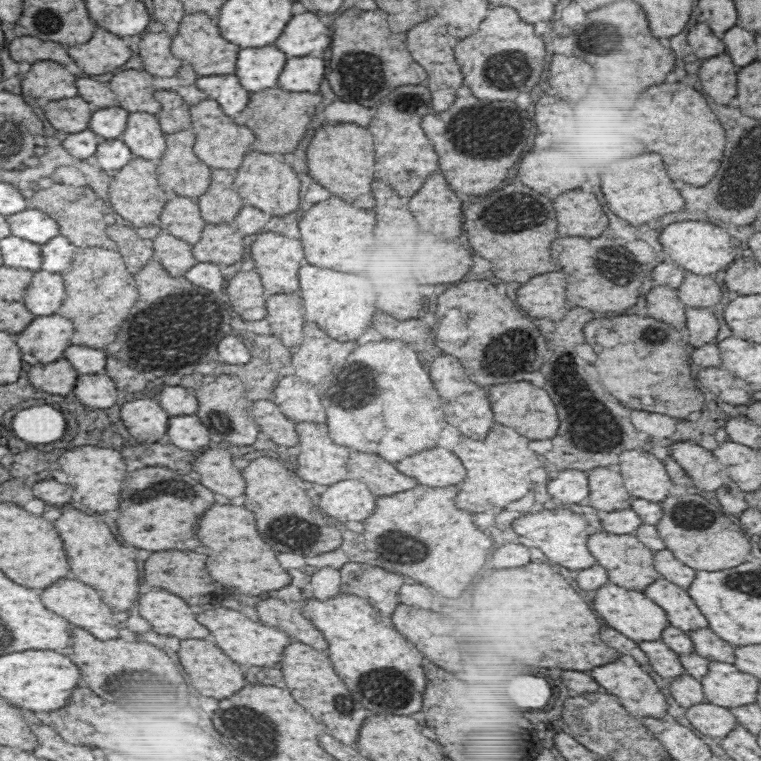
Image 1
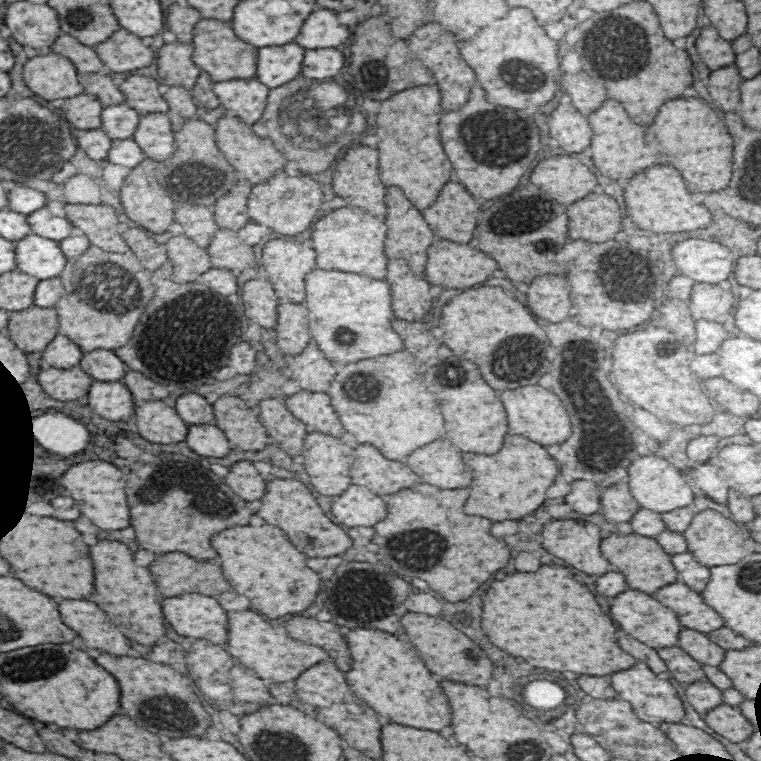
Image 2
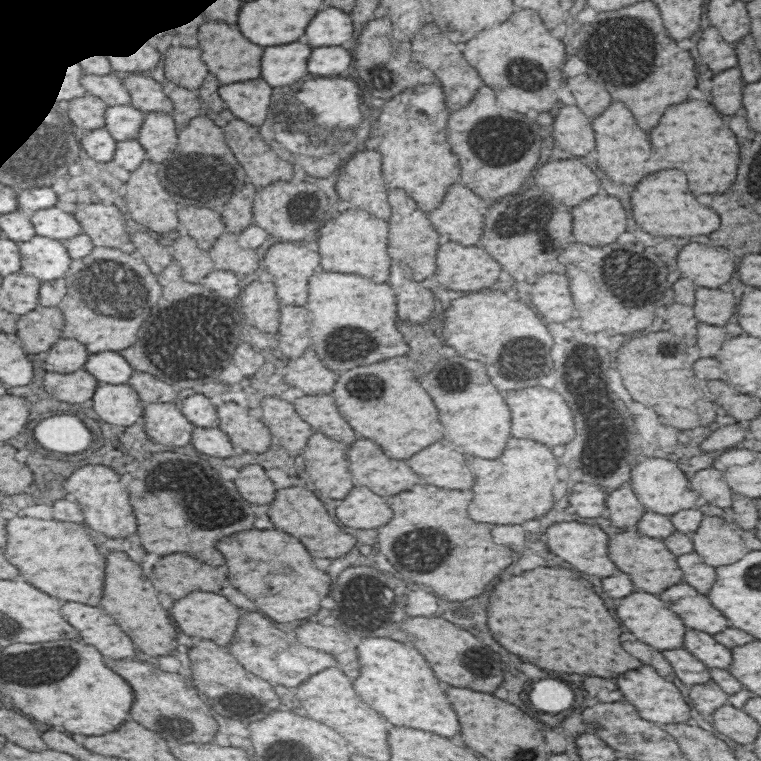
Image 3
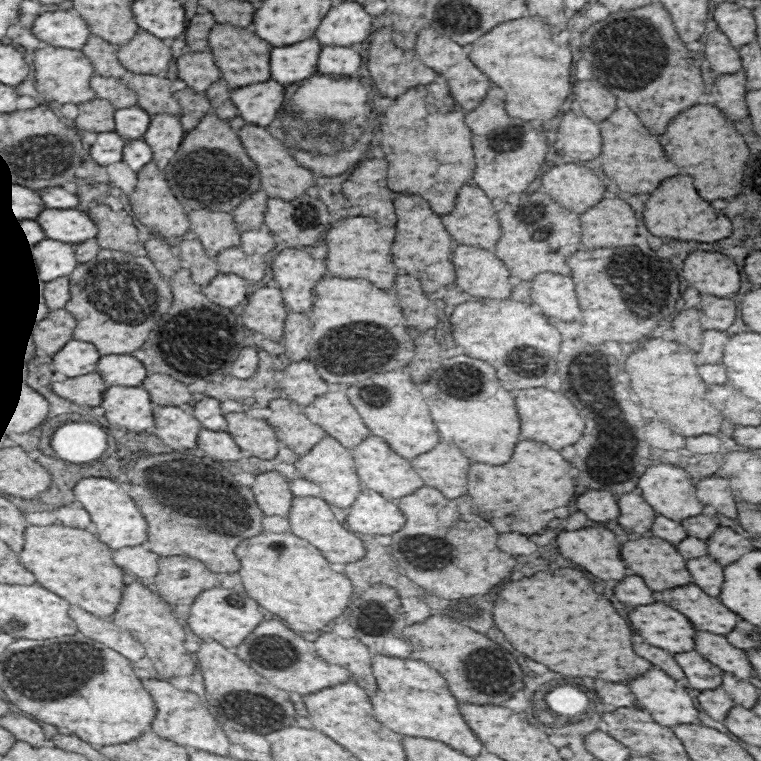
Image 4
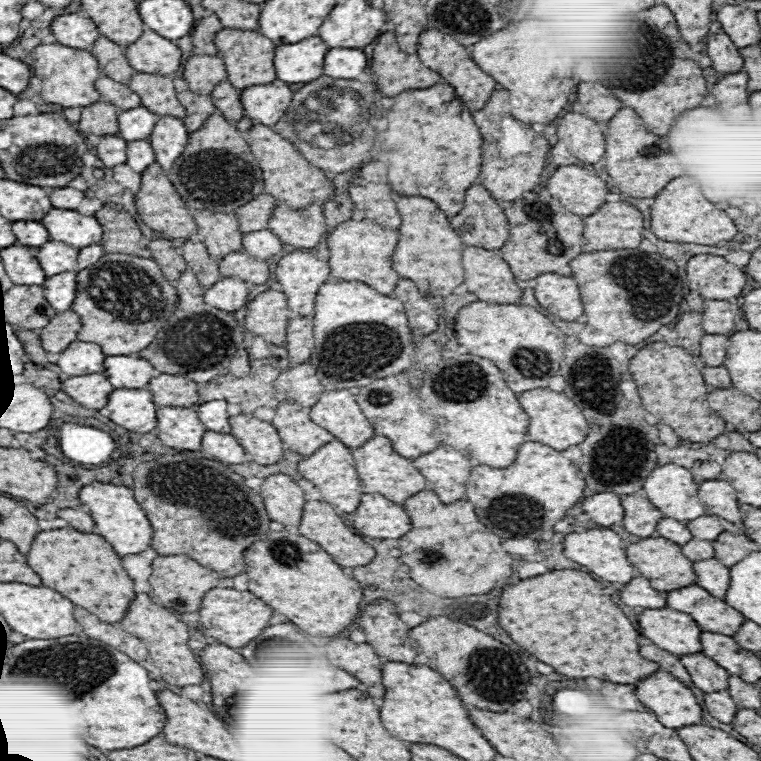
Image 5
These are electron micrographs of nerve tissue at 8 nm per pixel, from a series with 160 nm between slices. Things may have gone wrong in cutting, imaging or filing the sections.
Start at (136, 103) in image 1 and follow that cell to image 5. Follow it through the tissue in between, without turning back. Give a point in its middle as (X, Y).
(158, 94)

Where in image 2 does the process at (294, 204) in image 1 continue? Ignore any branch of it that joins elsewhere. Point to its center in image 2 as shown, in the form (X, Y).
(289, 206)

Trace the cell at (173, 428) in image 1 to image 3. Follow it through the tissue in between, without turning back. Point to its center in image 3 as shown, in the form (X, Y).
(209, 441)

